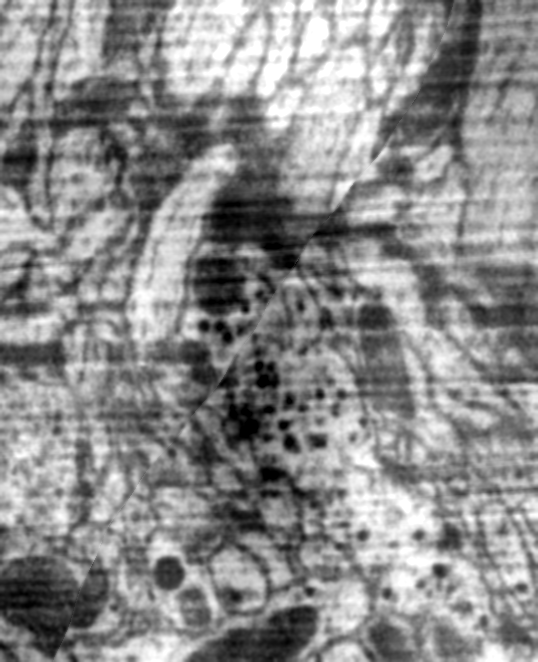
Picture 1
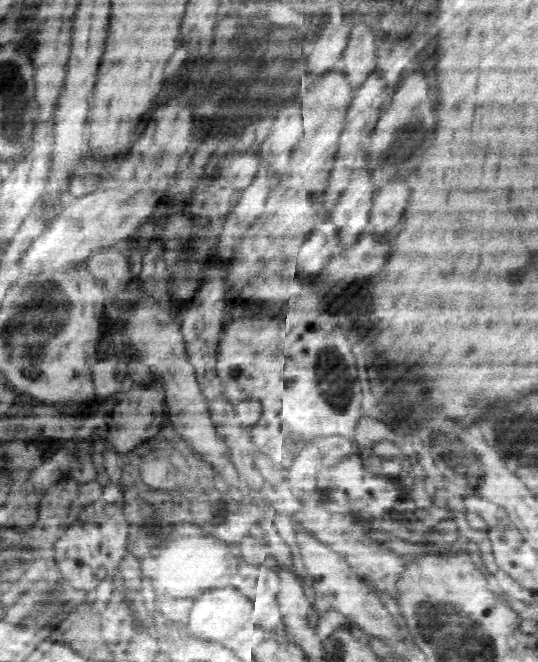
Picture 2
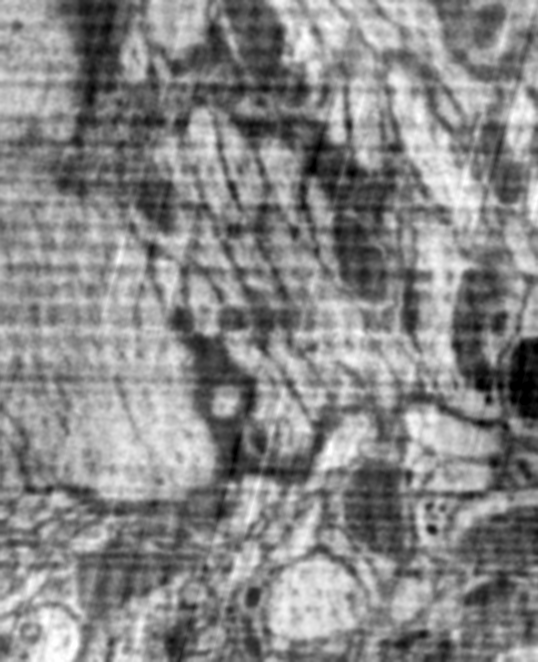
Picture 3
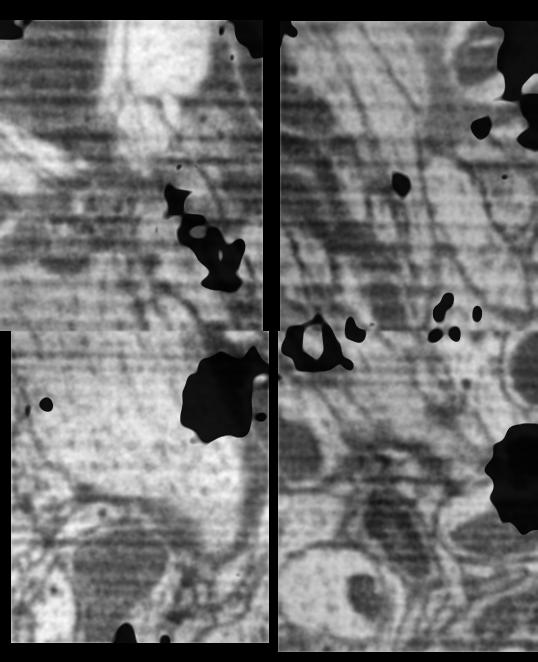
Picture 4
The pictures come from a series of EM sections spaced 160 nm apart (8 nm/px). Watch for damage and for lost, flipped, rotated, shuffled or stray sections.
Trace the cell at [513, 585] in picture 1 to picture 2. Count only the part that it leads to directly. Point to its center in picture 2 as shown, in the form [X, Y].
[515, 557]

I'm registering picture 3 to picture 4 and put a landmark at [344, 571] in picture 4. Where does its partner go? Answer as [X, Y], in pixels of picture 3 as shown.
[336, 581]

